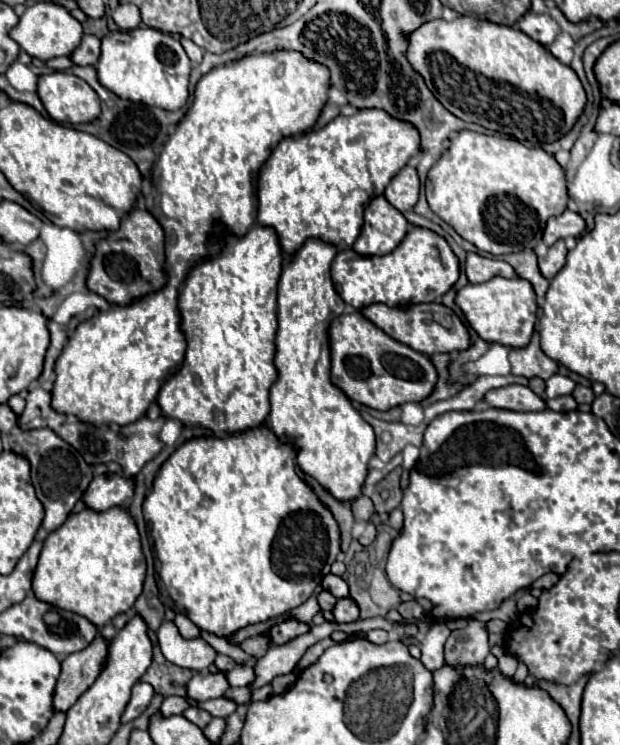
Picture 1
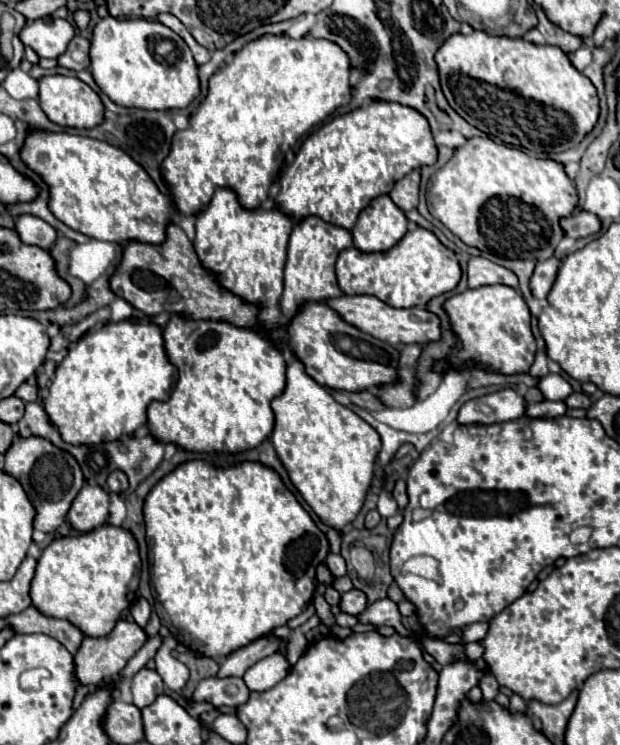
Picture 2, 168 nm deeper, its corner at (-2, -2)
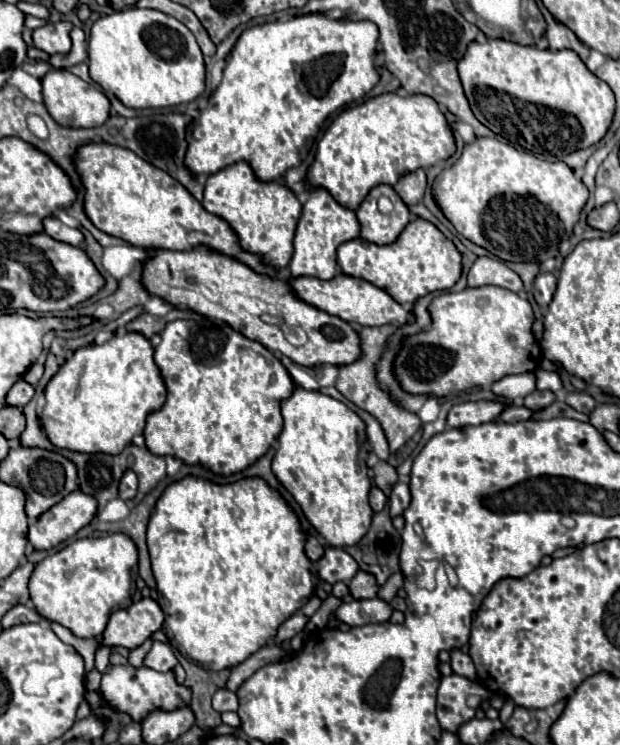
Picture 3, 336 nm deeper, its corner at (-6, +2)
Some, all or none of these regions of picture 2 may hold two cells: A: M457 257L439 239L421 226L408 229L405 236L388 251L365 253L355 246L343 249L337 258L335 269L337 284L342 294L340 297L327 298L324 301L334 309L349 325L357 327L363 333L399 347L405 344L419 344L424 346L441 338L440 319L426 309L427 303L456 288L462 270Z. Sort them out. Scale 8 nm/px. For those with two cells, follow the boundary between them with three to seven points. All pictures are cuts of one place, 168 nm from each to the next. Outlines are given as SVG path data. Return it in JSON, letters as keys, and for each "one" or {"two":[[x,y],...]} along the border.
{"A":{"two":[[342,294],[372,294],[396,307],[425,306]]}}

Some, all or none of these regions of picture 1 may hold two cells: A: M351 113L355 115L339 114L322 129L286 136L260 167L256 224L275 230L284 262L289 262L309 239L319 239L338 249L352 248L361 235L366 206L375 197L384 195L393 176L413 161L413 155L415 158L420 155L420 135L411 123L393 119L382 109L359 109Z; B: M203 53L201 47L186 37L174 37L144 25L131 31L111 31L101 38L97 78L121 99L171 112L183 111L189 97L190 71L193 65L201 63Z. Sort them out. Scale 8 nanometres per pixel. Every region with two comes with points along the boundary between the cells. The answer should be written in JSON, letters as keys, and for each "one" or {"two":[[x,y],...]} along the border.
{"A":"one","B":{"two":[[179,37],[182,49],[193,64]]}}

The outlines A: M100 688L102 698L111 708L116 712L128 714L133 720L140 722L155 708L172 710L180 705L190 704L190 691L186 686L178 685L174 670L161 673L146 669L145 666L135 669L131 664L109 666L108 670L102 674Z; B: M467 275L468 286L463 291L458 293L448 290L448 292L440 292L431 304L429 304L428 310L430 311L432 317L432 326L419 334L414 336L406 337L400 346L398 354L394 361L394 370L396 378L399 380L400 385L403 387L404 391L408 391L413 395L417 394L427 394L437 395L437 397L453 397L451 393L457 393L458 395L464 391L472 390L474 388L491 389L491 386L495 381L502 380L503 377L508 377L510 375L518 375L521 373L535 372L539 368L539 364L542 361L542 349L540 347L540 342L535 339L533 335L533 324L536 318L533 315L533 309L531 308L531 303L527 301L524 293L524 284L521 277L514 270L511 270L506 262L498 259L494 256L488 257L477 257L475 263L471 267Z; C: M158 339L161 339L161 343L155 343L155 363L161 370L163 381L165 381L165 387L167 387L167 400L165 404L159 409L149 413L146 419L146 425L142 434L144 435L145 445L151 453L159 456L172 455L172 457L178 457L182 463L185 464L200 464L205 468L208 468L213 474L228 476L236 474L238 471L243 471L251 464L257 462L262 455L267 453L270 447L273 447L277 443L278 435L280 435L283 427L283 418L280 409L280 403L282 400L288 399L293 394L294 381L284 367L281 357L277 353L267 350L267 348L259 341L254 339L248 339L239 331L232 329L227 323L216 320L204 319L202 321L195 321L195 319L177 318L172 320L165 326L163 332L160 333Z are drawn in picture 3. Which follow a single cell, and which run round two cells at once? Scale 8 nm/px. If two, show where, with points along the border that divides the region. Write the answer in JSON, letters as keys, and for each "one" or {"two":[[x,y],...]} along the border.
{"A":"one","B":{"two":[[468,286],[495,284],[522,295]]},"C":"one"}

